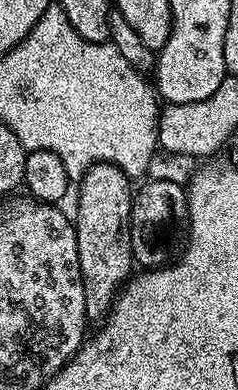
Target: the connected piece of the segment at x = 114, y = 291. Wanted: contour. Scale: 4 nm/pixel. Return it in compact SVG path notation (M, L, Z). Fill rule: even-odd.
M94 164L77 185L78 216L73 217L73 222L84 282L86 318L90 322L98 322L105 317L136 268L130 241L130 184L131 177L123 174L116 165Z

